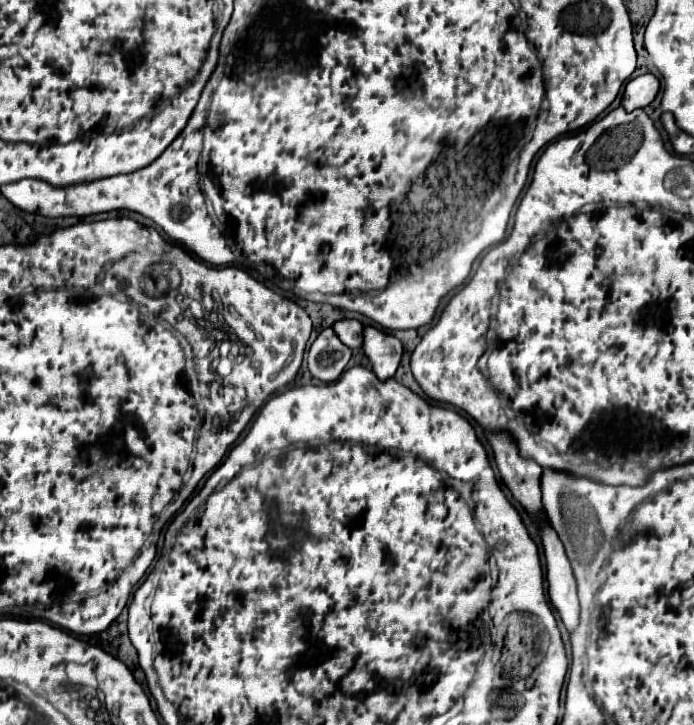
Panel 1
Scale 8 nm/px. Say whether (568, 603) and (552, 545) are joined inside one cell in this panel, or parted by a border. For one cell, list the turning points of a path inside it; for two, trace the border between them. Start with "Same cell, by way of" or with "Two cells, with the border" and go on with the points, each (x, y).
Same cell, by way of (556, 576)

